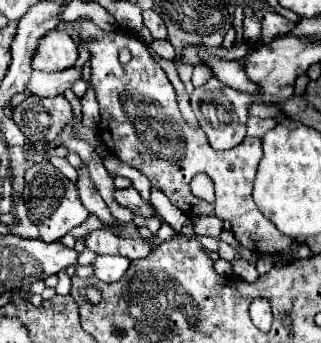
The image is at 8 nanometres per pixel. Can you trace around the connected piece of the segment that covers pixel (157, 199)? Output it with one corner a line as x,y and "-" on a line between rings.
152,189
152,205
162,215
164,223
168,223
176,233
180,233
180,229
184,227
184,223
188,221
188,217
182,215
178,209
174,209
174,205
170,205
168,199
164,199
164,195
158,189

